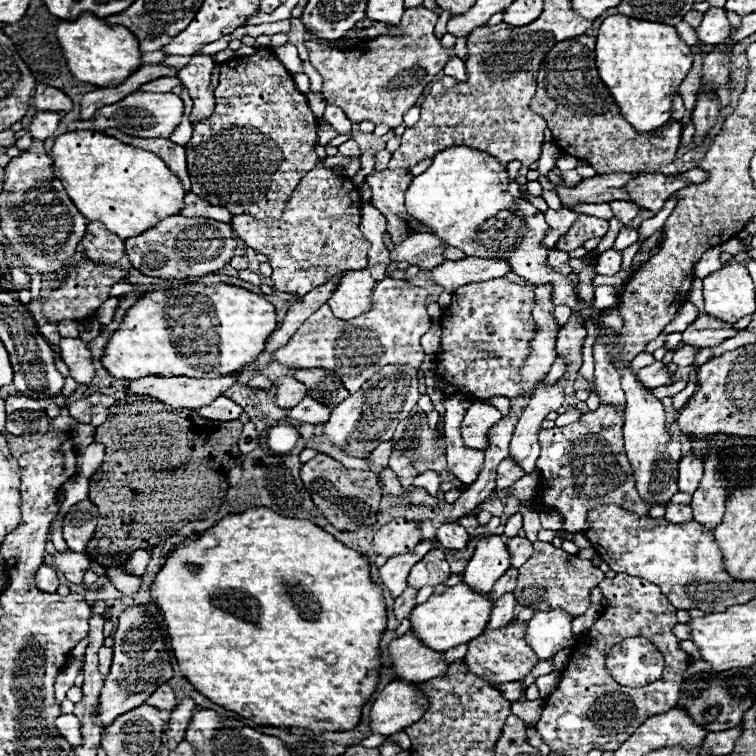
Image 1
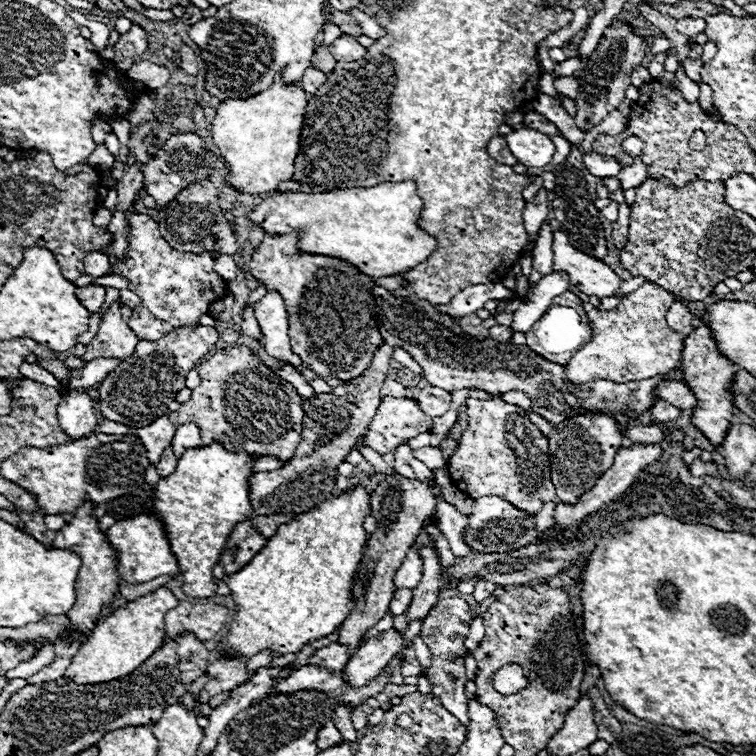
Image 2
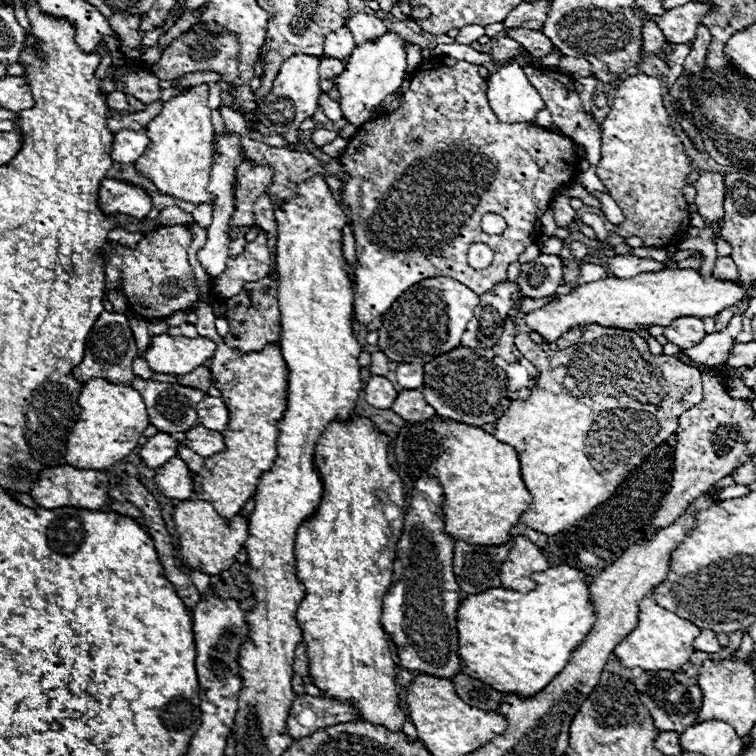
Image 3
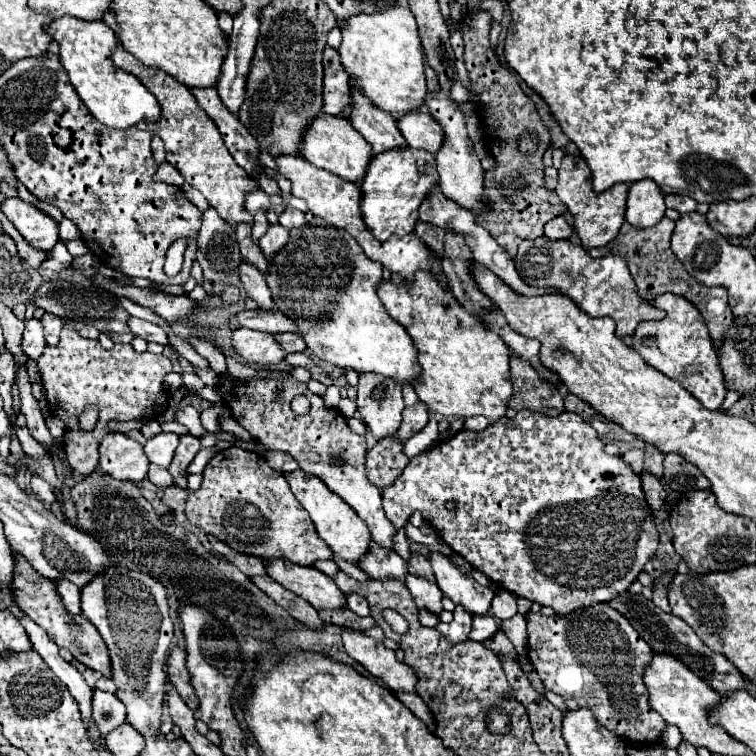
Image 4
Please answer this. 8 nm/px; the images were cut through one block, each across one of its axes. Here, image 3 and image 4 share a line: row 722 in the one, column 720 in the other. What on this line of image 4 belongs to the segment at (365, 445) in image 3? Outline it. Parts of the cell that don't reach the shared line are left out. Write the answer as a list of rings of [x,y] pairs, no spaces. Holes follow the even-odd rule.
[[[674,294],[656,296],[652,304],[666,310],[666,318],[660,322],[640,322],[632,336],[632,348],[638,350],[644,362],[648,362],[652,368],[678,380],[686,390],[690,390],[690,394],[694,394],[702,402],[704,408],[716,410],[726,396],[726,388],[718,366],[718,356],[702,316],[696,312],[694,304]]]

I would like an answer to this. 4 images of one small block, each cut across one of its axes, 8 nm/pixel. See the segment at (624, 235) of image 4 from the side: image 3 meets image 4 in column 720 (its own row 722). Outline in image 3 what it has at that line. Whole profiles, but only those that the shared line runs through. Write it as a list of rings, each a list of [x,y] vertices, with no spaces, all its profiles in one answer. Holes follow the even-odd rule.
[[[296,696],[290,716],[288,730],[294,740],[310,736],[318,728],[334,726],[340,722],[352,722],[358,718],[358,708],[350,702],[340,702],[332,698],[314,698],[314,696]]]

